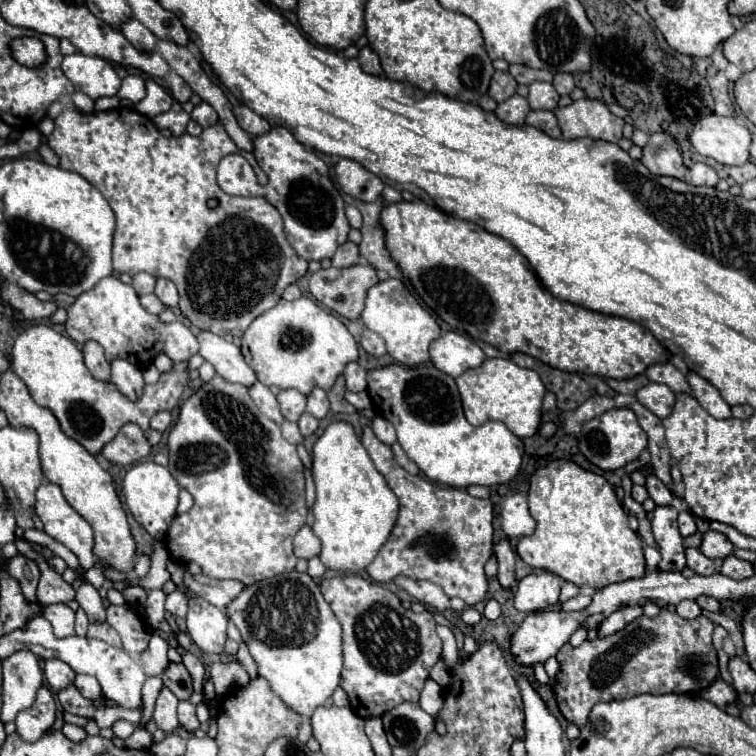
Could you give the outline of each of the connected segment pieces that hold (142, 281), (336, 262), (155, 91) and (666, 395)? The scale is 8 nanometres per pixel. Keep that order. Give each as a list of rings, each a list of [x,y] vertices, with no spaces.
[[[137,273],[133,277],[133,289],[137,291],[137,295],[145,295],[145,293],[153,293],[155,287],[155,277],[149,273]]]
[[[345,241],[345,243],[335,251],[335,255],[331,257],[333,267],[351,267],[351,265],[357,263],[357,259],[359,259],[359,249],[357,249],[357,245],[351,243],[351,241]]]
[[[147,79],[147,95],[145,95],[143,101],[139,101],[139,103],[135,105],[135,109],[137,109],[141,115],[145,115],[145,117],[151,119],[151,117],[155,117],[155,115],[159,115],[159,113],[169,111],[173,103],[175,103],[173,97],[171,97],[159,83],[155,83],[153,79]]]
[[[649,383],[637,391],[637,401],[647,407],[651,413],[655,413],[659,419],[665,419],[673,411],[675,393],[669,391],[669,387],[661,383]]]

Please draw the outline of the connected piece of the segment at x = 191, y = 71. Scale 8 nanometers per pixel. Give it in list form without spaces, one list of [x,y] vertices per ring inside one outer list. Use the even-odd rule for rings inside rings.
[[[157,41],[155,51],[161,53],[163,59],[169,63],[169,67],[175,73],[179,73],[189,83],[189,87],[217,111],[219,123],[225,127],[225,131],[233,139],[233,143],[243,151],[253,151],[253,137],[237,125],[235,115],[231,111],[231,103],[227,101],[221,87],[217,87],[207,77],[199,59],[195,59],[187,51],[187,47],[177,47],[175,43],[169,43],[169,41]]]

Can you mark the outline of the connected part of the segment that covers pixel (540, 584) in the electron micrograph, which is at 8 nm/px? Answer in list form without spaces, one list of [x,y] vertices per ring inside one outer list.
[[[535,571],[523,577],[515,591],[515,607],[523,613],[531,613],[557,605],[561,583],[561,577],[549,571]]]

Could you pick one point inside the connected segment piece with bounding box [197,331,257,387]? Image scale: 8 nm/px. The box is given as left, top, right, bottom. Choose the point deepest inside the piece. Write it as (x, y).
(226, 358)

